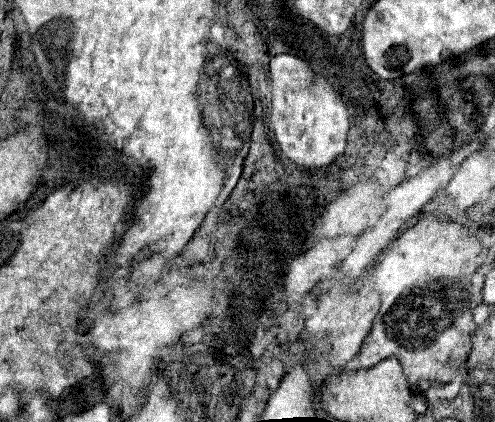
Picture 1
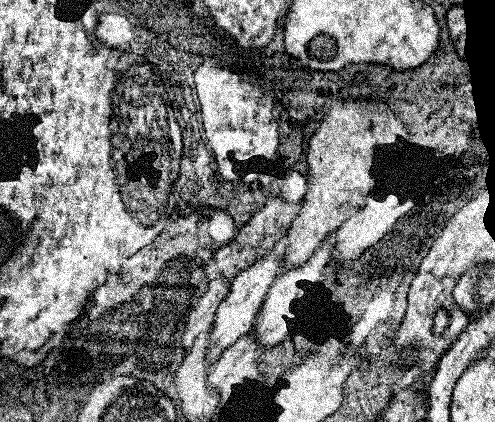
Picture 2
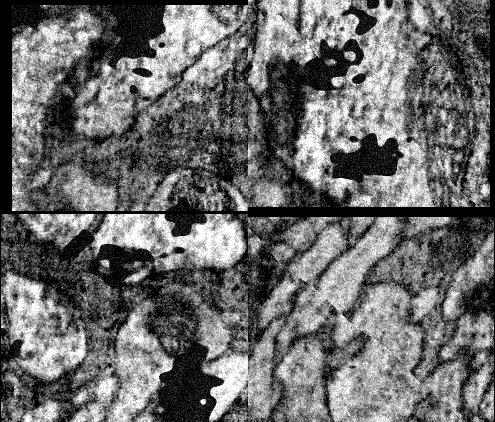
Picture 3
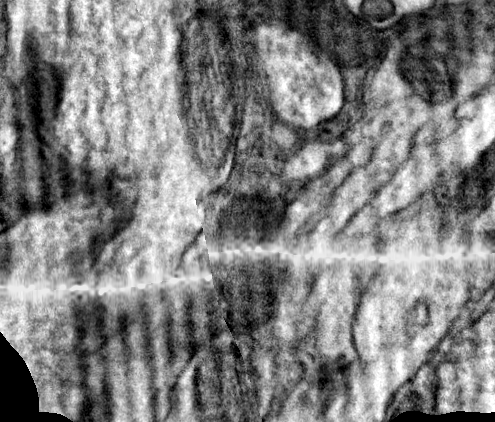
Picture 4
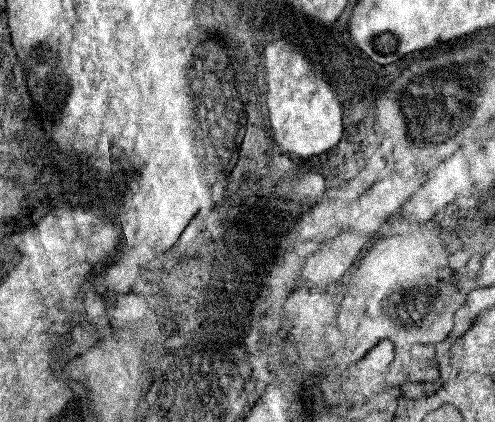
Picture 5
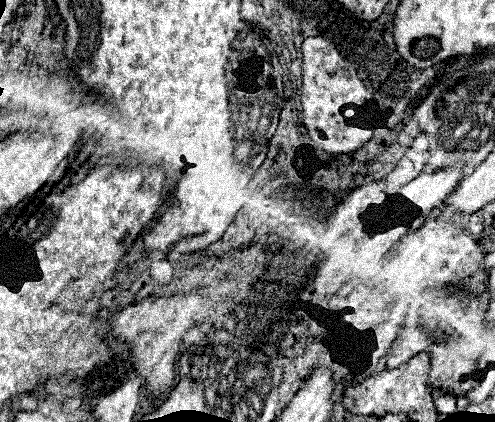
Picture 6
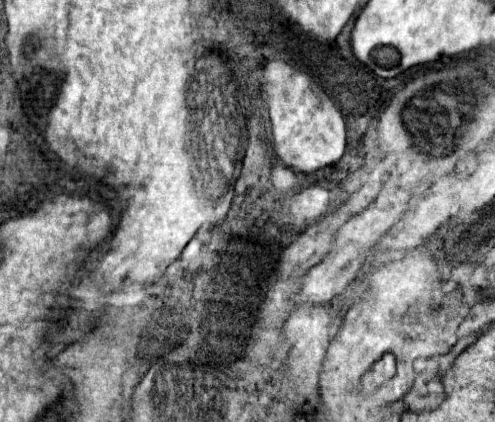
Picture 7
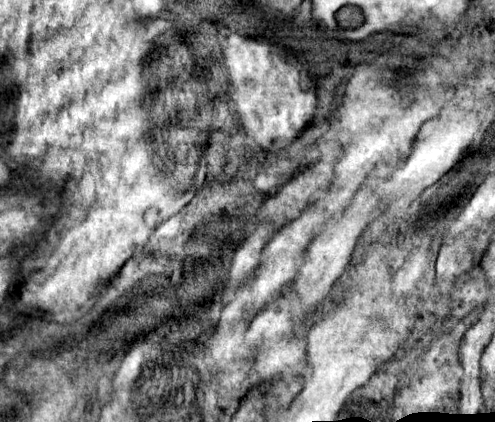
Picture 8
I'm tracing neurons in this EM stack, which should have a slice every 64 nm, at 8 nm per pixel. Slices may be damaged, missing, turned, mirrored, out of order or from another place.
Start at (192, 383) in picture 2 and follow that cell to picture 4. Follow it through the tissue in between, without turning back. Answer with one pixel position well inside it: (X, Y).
(290, 325)

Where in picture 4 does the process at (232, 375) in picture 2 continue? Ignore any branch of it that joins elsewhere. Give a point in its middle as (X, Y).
(333, 299)

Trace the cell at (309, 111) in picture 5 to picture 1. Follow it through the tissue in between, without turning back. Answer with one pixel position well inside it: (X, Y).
(311, 124)

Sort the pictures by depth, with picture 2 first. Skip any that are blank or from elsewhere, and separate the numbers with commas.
2, 8, 3, 4, 7, 5, 6, 1

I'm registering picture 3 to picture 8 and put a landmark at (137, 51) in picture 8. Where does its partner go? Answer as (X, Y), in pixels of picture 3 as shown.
(401, 65)

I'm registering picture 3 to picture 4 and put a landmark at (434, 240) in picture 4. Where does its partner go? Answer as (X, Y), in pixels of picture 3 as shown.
(416, 287)

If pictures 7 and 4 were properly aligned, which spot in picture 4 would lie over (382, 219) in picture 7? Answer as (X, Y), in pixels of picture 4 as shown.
(385, 169)

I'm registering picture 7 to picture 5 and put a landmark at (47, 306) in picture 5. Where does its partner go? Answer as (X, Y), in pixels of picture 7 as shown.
(43, 292)

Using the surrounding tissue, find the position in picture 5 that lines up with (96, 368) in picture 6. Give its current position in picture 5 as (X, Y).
(70, 404)

